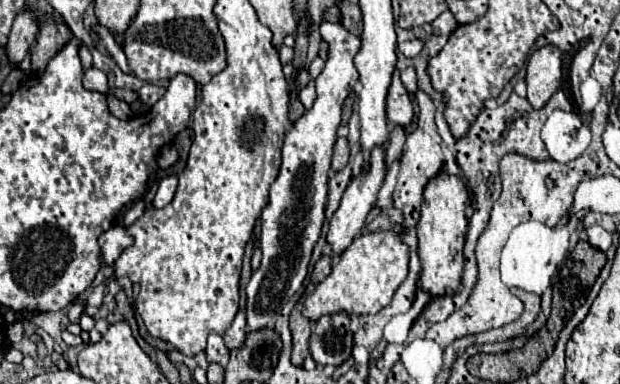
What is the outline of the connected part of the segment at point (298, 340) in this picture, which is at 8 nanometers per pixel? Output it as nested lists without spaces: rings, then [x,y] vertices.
[[[302,300],[294,306],[290,314],[290,330],[292,330],[292,364],[302,366],[308,354],[308,338],[312,332],[312,322],[302,316]]]

